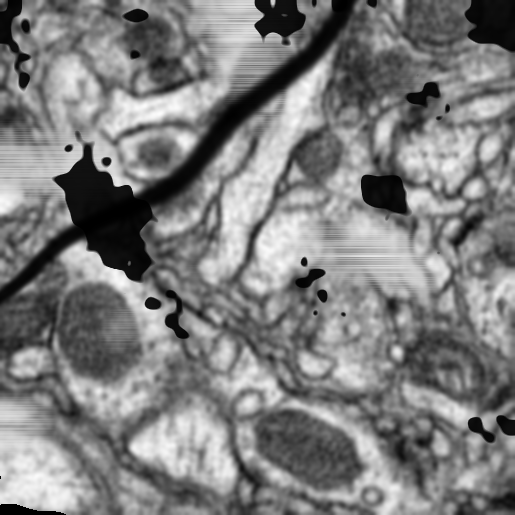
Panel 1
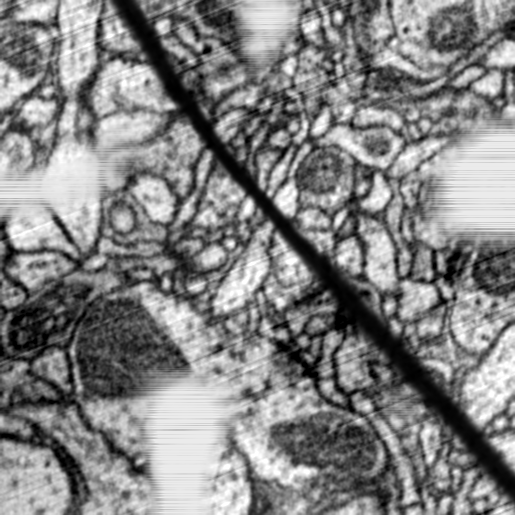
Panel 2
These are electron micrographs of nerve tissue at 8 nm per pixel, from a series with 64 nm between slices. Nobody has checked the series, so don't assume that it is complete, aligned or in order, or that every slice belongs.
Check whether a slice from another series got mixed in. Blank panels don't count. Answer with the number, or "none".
none

